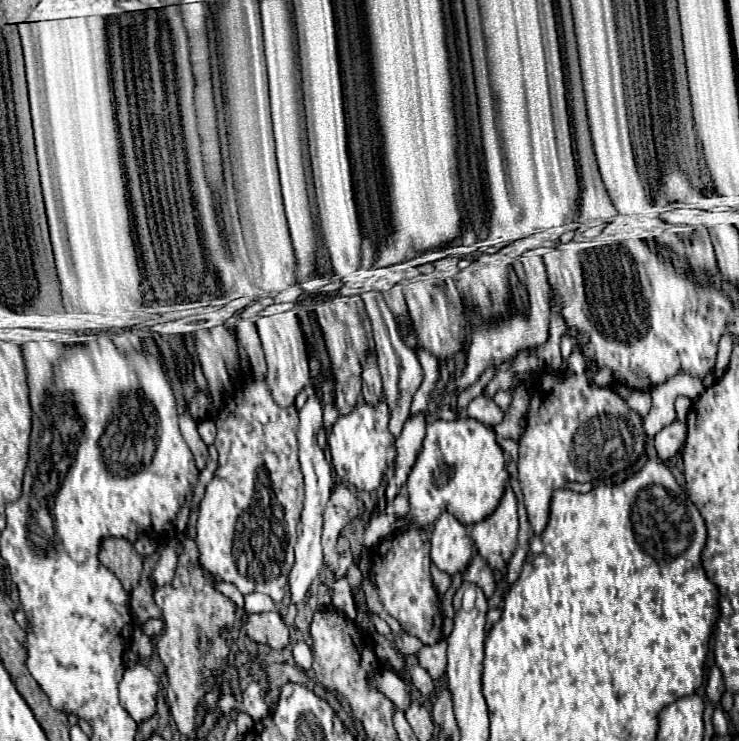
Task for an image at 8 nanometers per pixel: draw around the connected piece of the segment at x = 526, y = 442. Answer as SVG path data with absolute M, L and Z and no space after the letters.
M559 371L543 373L529 401L527 425L518 449L518 480L533 531L541 533L547 525L549 501L555 489L569 481L599 485L613 479L641 459L645 439L641 415L611 387L593 385L587 371L569 377Z

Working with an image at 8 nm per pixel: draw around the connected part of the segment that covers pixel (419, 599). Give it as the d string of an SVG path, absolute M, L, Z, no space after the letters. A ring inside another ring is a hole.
M401 531L395 533L387 541L383 541L377 547L377 553L373 555L373 583L377 585L379 599L389 611L391 617L399 621L399 625L419 637L423 643L437 643L441 639L441 627L443 619L437 619L437 607L435 607L435 587L431 577L431 541L427 531Z

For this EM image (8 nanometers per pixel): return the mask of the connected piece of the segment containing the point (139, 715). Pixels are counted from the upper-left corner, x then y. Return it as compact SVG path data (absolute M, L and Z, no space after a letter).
M139 663L127 669L119 683L121 705L135 719L135 723L143 723L155 715L157 691L157 677L145 665Z

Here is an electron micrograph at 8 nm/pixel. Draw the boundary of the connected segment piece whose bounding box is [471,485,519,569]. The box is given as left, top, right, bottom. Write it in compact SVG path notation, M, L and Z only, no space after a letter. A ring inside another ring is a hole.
M507 485L497 509L481 523L475 523L471 531L479 555L491 569L501 569L511 559L517 545L517 529L517 501L511 485Z

